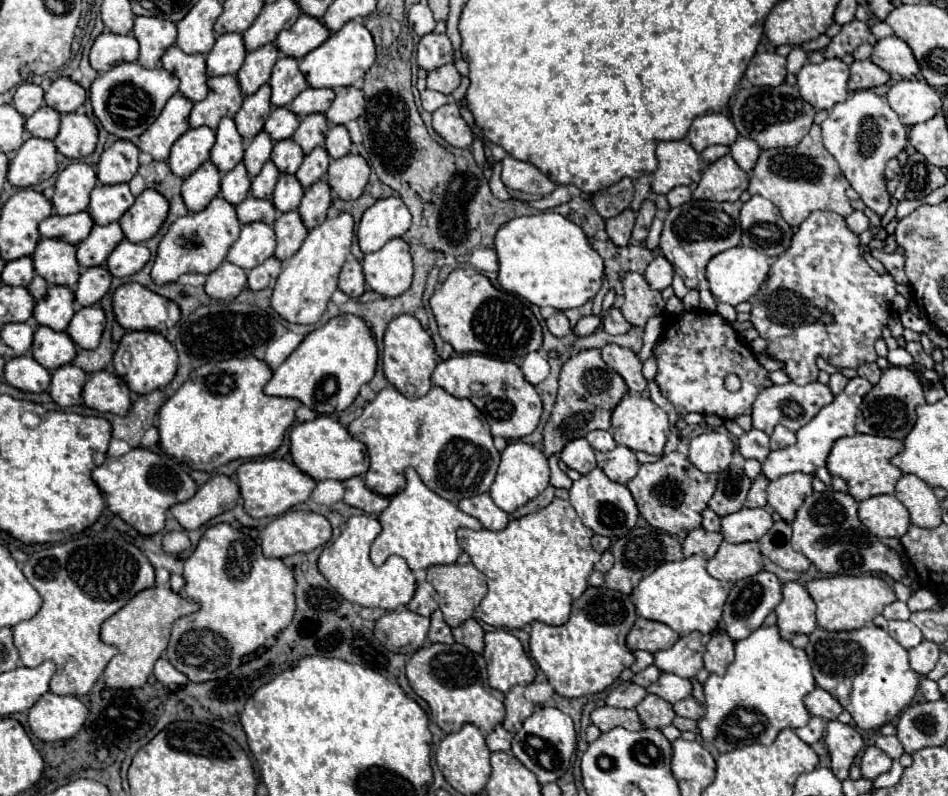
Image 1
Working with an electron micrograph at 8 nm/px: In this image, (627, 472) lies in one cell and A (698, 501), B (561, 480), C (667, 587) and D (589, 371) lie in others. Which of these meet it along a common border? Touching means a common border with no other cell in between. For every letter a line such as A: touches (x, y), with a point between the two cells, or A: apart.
A: touches (635, 475)
B: apart
C: apart
D: apart

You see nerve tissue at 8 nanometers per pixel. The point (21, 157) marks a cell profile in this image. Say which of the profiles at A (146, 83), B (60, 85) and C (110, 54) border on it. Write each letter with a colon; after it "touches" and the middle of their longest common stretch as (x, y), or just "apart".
A: apart
B: apart
C: apart

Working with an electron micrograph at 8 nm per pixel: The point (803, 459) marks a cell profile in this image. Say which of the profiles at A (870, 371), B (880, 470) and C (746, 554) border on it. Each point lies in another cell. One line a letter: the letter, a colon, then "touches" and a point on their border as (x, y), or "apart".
A: touches (865, 379)
B: touches (834, 443)
C: apart

